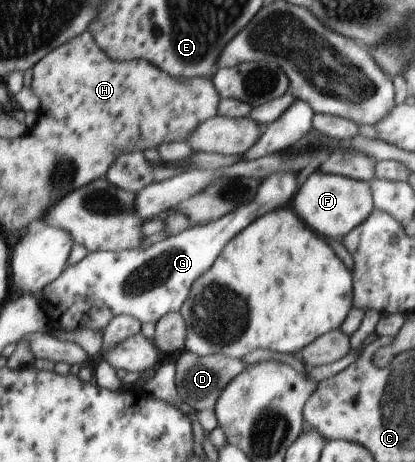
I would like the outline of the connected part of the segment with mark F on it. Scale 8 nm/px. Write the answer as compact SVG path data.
M320 170L314 171L307 178L292 202L293 209L312 230L322 234L322 237L338 240L342 240L350 230L364 222L374 209L367 180L359 181L342 175L326 174Z

